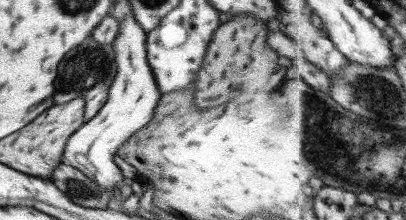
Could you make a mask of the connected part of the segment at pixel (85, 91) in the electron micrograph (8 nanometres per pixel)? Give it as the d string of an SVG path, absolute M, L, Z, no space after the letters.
M91 37L84 39L82 44L72 48L58 64L56 68L56 80L54 80L53 104L62 104L74 98L84 98L84 123L88 122L106 101L108 85L114 79L116 72L114 64L114 52L112 46L98 44Z

